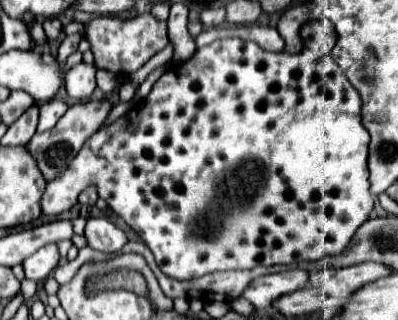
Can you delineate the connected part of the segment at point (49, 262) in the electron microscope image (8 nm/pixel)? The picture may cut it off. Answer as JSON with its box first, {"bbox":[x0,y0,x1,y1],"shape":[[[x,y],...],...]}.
{"bbox":[22,243,60,281],"shape":[[[50,243],[50,245],[38,249],[34,255],[30,255],[22,265],[24,265],[28,279],[44,281],[50,275],[50,271],[58,265],[58,261],[60,261],[58,247]]]}

